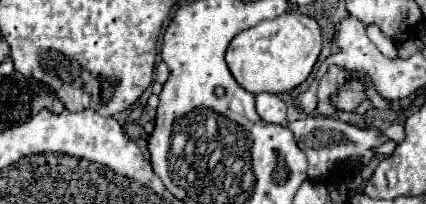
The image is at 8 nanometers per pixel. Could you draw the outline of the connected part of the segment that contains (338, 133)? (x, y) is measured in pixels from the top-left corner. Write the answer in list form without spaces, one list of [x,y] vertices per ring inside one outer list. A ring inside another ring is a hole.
[[[306,116],[302,120],[292,122],[288,128],[292,130],[300,150],[308,156],[308,170],[310,170],[312,180],[324,178],[334,168],[334,164],[346,162],[350,158],[362,158],[362,164],[368,164],[374,158],[370,148],[380,146],[380,144],[386,142],[382,132],[378,132],[374,128],[362,130],[362,128],[344,124],[336,118],[324,118],[324,116]],[[312,134],[314,134],[314,142],[312,142]]]

